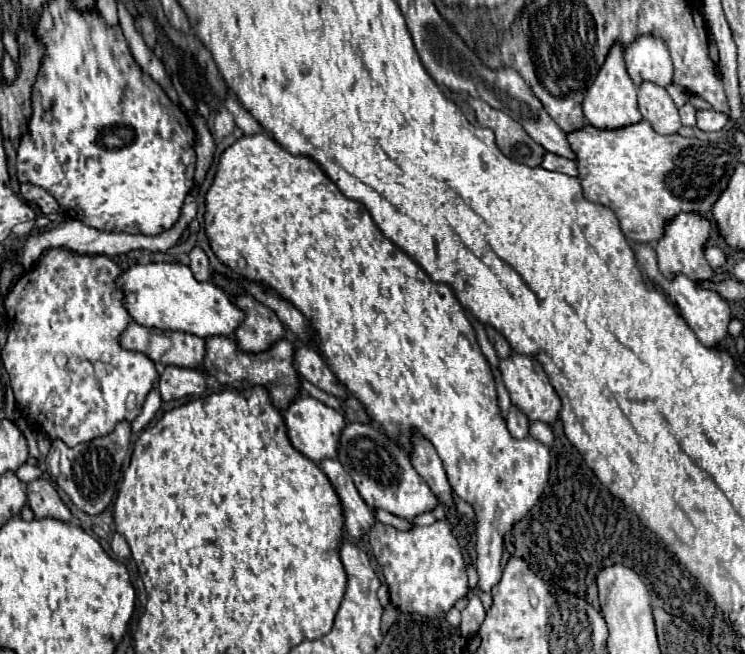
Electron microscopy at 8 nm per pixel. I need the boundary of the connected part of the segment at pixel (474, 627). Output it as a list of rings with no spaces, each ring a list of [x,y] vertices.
[[[471,595],[469,597],[469,605],[461,611],[461,627],[459,627],[461,635],[463,637],[475,635],[479,631],[481,623],[483,623],[483,619],[485,619],[485,609],[483,609],[479,597]]]

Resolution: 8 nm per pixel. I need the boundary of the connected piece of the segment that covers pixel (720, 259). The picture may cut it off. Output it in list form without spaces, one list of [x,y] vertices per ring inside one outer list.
[[[707,247],[707,249],[705,249],[705,259],[709,261],[709,265],[711,265],[713,269],[719,269],[721,265],[725,265],[727,255],[725,255],[725,251],[721,251],[719,247]]]

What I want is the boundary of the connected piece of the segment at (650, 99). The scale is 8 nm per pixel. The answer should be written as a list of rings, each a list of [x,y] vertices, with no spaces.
[[[641,83],[639,87],[639,109],[645,121],[661,135],[673,135],[679,131],[681,121],[677,107],[669,93],[655,83]]]

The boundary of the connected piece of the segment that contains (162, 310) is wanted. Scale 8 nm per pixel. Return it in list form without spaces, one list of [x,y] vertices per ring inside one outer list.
[[[147,263],[133,265],[123,271],[119,279],[125,291],[125,307],[133,321],[143,327],[157,327],[169,331],[183,331],[197,337],[231,337],[243,323],[245,313],[233,303],[233,299],[213,283],[201,283],[193,277],[193,271],[183,263]]]

